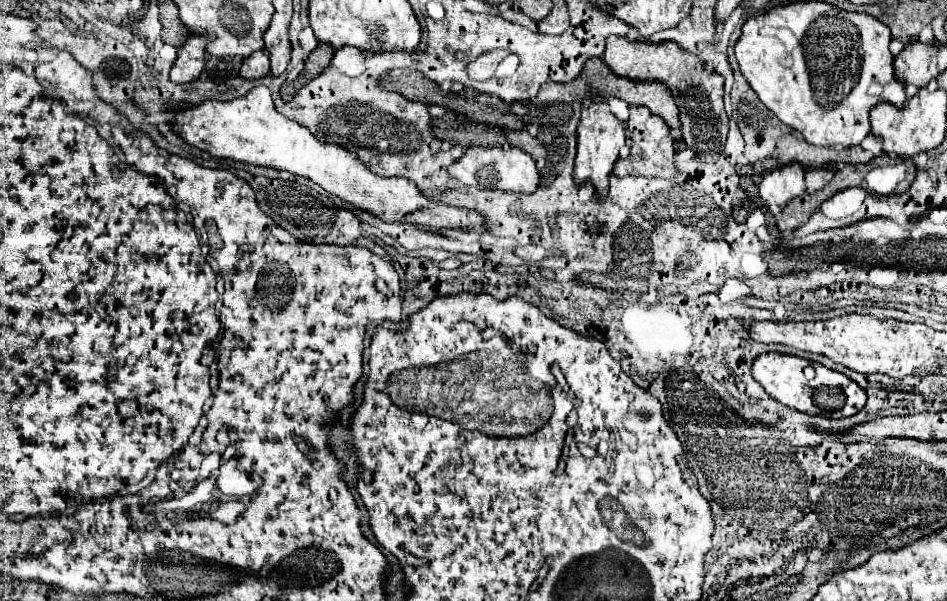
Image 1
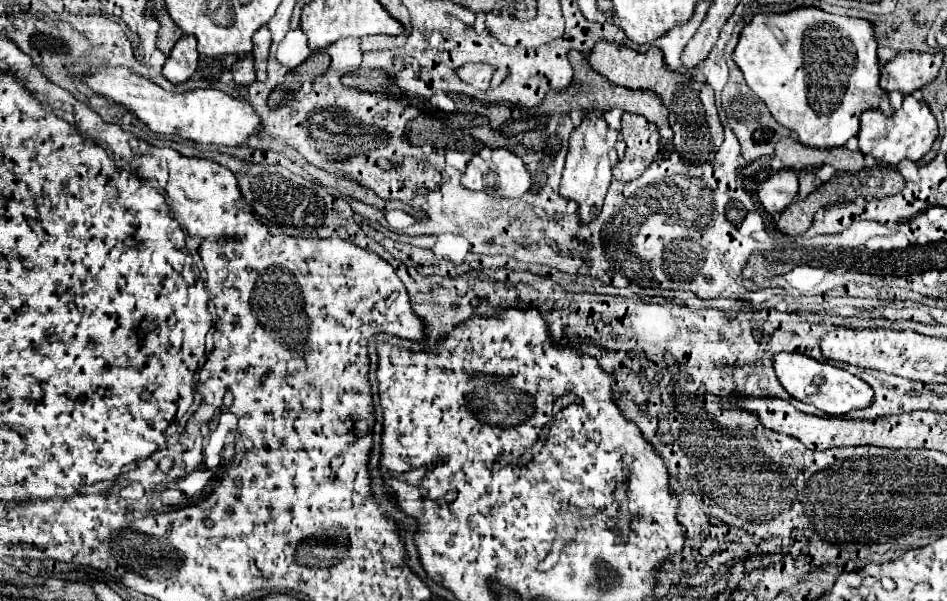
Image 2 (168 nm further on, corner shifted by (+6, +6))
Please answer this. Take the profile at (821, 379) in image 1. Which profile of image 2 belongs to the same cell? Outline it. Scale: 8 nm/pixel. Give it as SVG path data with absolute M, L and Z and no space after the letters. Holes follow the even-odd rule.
M780 352L774 356L774 370L776 376L780 380L780 384L786 388L786 392L790 396L794 396L800 402L812 404L816 408L820 408L826 414L832 416L842 416L850 410L856 408L866 408L874 402L874 390L860 380L858 376L852 376L850 372L830 366L826 362L818 362L814 358L808 358L804 354L796 354L796 352Z

